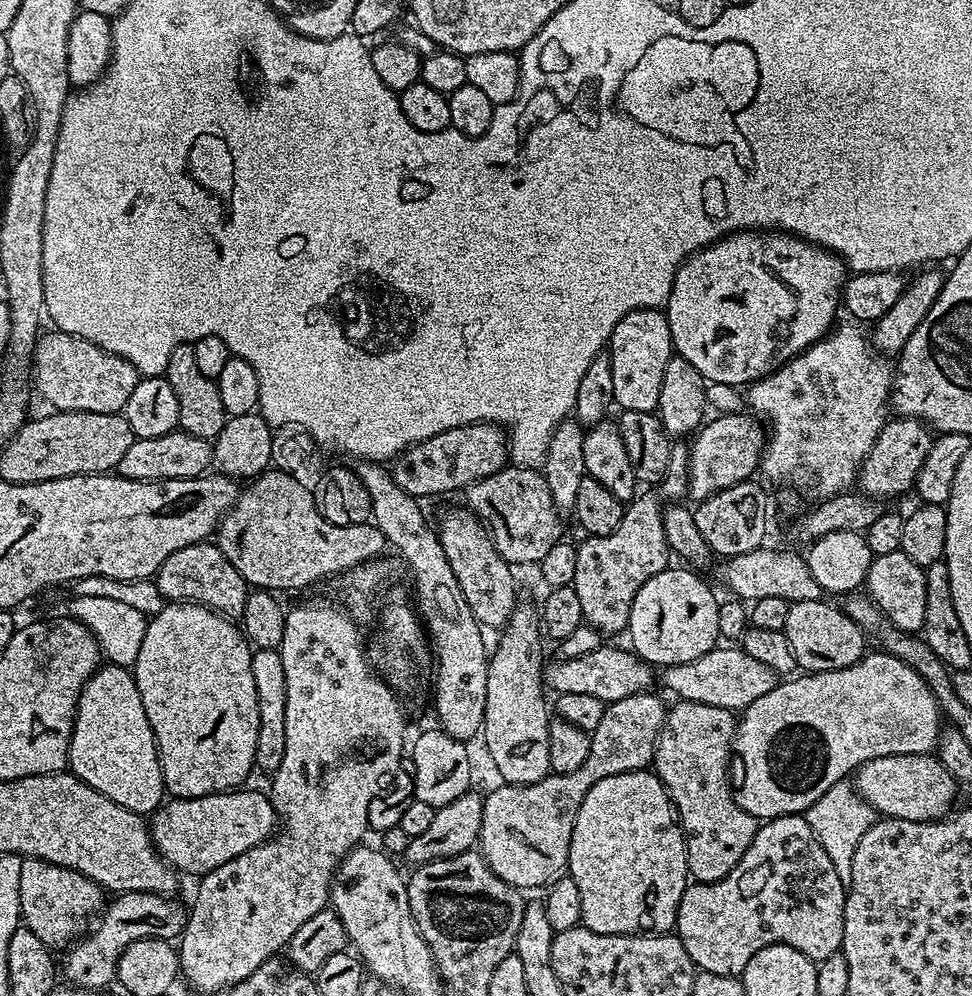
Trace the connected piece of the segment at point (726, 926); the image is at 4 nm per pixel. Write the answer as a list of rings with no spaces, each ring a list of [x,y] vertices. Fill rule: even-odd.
[[[800,814],[779,816],[757,827],[754,842],[750,842],[746,854],[742,854],[738,866],[734,866],[726,878],[713,884],[689,883],[678,906],[674,932],[697,969],[710,974],[739,977],[746,970],[746,962],[750,962],[758,950],[775,944],[794,946],[794,950],[802,950],[806,958],[819,962],[840,951],[845,895],[846,885],[838,878],[834,862],[830,862],[826,850],[822,850],[807,819]]]

